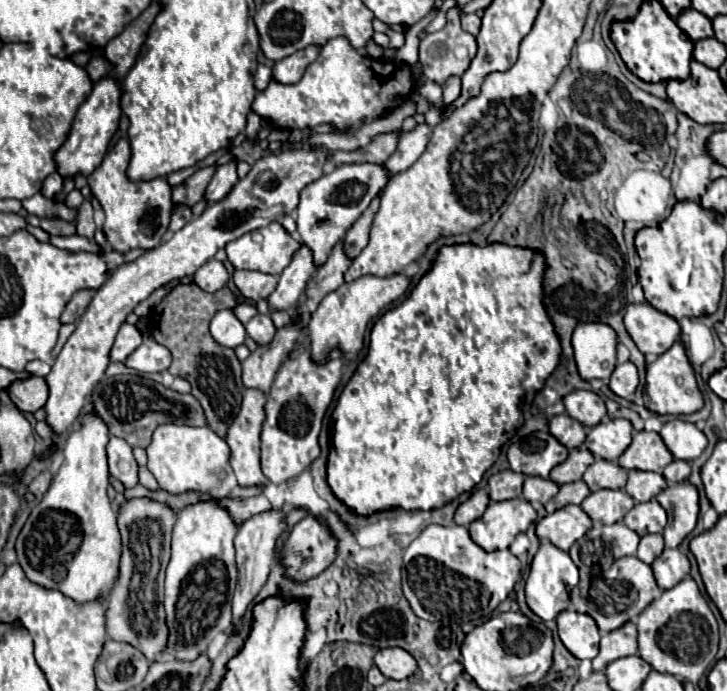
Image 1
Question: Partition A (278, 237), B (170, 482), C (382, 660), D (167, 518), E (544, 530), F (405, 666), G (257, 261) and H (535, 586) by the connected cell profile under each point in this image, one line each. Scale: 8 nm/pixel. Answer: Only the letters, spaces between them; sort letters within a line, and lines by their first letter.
A G
B
C F
D
E
H

